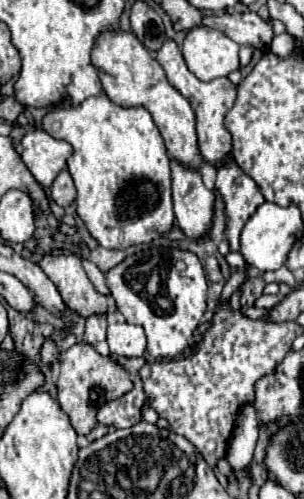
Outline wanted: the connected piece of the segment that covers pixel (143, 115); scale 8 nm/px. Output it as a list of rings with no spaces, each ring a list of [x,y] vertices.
[[[101,94],[97,98],[87,98],[79,106],[57,106],[43,118],[43,128],[53,138],[65,140],[73,146],[73,156],[67,164],[77,186],[77,214],[99,246],[123,250],[135,244],[151,242],[151,228],[159,228],[163,234],[173,228],[175,214],[171,202],[171,160],[163,138],[145,108],[123,108]]]

